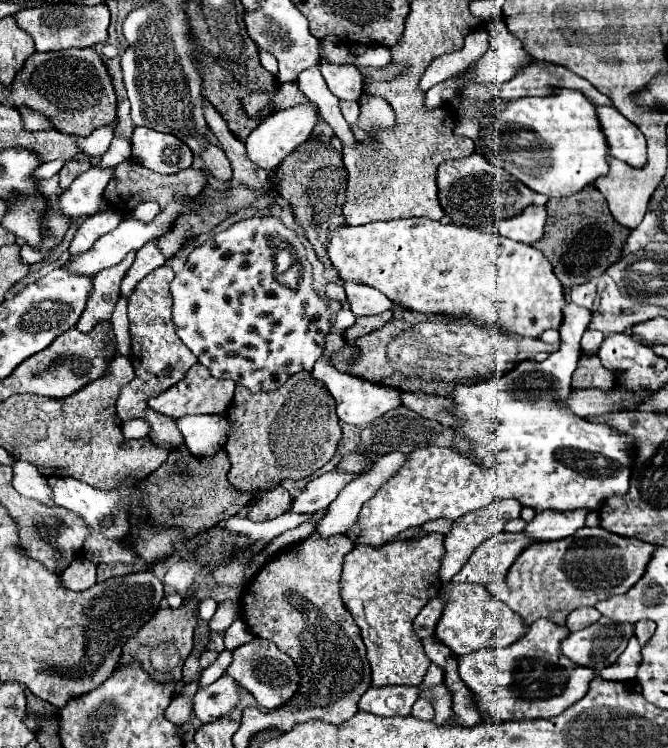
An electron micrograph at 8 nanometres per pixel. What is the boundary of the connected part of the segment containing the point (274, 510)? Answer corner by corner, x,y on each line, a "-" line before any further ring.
275,485
271,491
265,491
257,503
247,507
247,517
251,521
275,519
275,517
279,517
279,515
289,511
289,503
291,501
293,499
291,499
289,491
283,489
281,485

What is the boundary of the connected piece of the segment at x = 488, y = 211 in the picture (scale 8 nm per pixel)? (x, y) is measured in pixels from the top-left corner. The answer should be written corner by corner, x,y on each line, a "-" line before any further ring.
481,153
441,163
437,173
437,187
445,215
453,223
469,227
485,227
495,221
499,223
507,217
513,217
521,213
525,207
533,205
535,197
535,193
529,187
525,187
519,179
515,179
507,171
491,165

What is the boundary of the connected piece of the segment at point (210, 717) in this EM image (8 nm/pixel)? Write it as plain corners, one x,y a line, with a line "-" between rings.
227,675
219,677
209,687
203,687
195,695
193,713
199,721
211,723
215,719
225,717
229,711
235,709
241,697
241,687
235,679
229,679

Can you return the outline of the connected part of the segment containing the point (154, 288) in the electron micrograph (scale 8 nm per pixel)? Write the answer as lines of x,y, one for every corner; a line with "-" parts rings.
163,265
151,271
145,279
141,279
129,297
129,333
131,333
131,345
133,345
129,359
135,367
135,379
121,389
121,395
117,399
119,419
121,421
129,421
129,419
147,421
151,427
149,439
153,441
153,445
163,447
167,451
173,451
175,447
183,445
181,433
173,417
155,413
153,409
149,409
147,401
151,397
161,395
175,383
179,383
185,377
187,369
197,363
197,357
177,337
175,325
171,321
171,305
173,305
171,291
169,291
171,281
173,281
173,269
169,265

